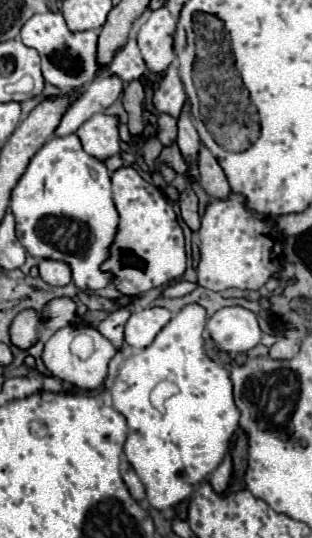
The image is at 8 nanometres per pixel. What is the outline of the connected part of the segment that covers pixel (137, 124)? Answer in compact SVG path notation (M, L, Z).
M142 80L128 82L128 86L122 92L122 104L124 104L126 112L128 112L130 136L140 136L142 130L144 130L144 122L142 122L144 98L146 98L146 90L144 90Z

